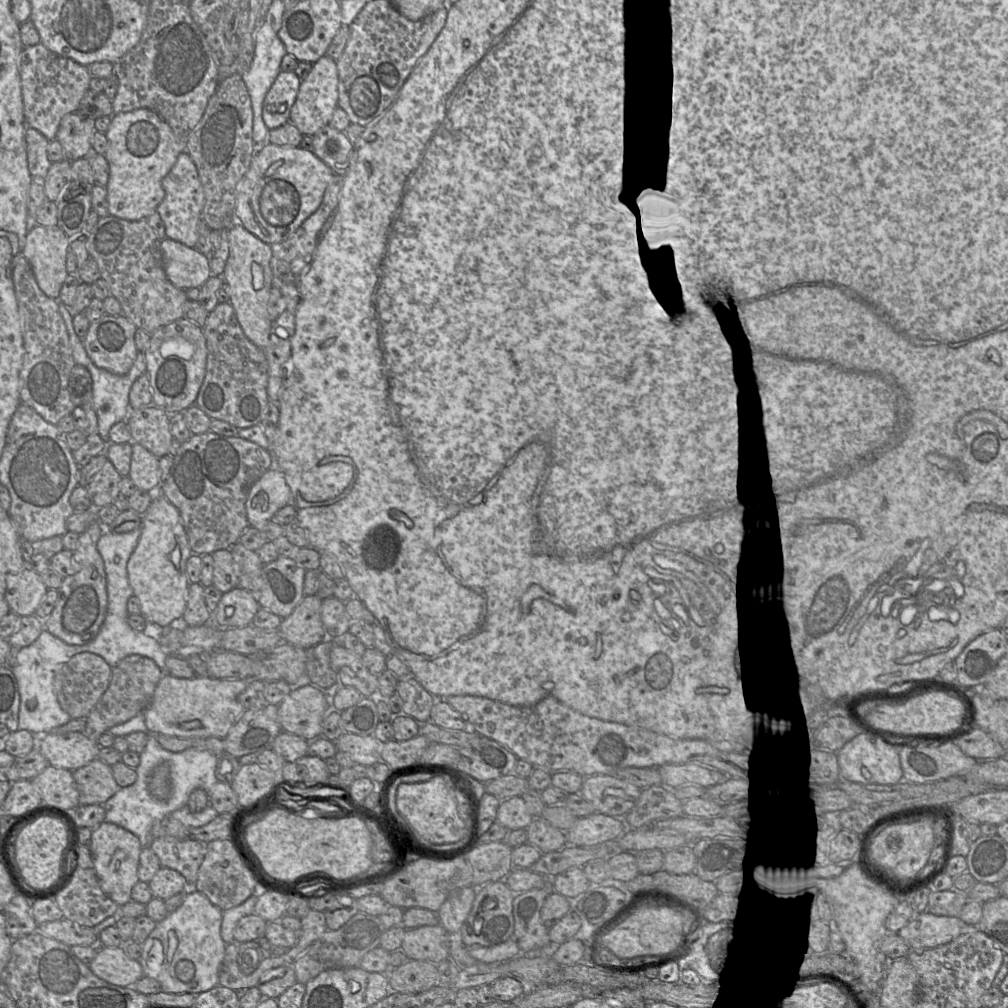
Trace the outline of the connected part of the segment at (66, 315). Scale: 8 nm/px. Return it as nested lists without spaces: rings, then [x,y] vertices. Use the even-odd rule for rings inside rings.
[[[59,302],[59,311],[64,319],[66,329],[69,335],[69,341],[72,347],[73,357],[78,365],[84,366],[91,374],[93,384],[93,408],[96,412],[98,419],[98,435],[108,442],[110,428],[127,418],[130,412],[129,393],[135,380],[146,372],[147,364],[144,352],[139,352],[137,358],[129,370],[124,375],[116,375],[107,370],[97,367],[88,357],[82,339],[75,333],[73,328],[73,315],[69,307]]]

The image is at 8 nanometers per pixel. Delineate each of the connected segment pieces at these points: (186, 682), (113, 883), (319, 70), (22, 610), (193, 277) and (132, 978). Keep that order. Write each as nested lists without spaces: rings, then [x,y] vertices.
[[[164,674],[145,710],[145,724],[152,734],[224,739],[244,712],[239,696],[246,687],[247,681],[240,679],[201,676],[184,679]]]
[[[104,821],[92,831],[90,850],[102,890],[119,906],[132,901],[131,891],[139,882],[138,867],[143,849],[140,839],[132,832]]]
[[[322,56],[313,63],[308,75],[301,80],[296,100],[291,108],[289,122],[302,135],[314,135],[323,127],[330,125],[330,120],[338,107],[338,70],[336,61]]]
[[[23,569],[7,577],[5,600],[10,612],[21,617],[34,615],[47,591],[40,574]]]
[[[164,238],[161,251],[167,278],[176,287],[183,290],[201,288],[211,277],[208,258],[196,248]]]
[[[124,946],[98,948],[88,966],[98,978],[121,987],[133,987],[144,976],[140,961],[130,958]]]

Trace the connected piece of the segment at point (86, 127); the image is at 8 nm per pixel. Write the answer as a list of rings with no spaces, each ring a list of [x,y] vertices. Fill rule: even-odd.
[[[70,113],[61,119],[56,140],[62,145],[66,159],[75,161],[95,152],[92,150],[95,132],[95,119],[83,119],[76,113]]]

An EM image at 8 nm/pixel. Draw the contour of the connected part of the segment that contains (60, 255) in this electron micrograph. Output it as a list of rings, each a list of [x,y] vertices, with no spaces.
[[[37,225],[28,231],[26,235],[26,243],[22,253],[32,267],[39,288],[52,299],[59,297],[60,289],[68,276],[66,257],[69,244],[69,236],[57,226]]]

